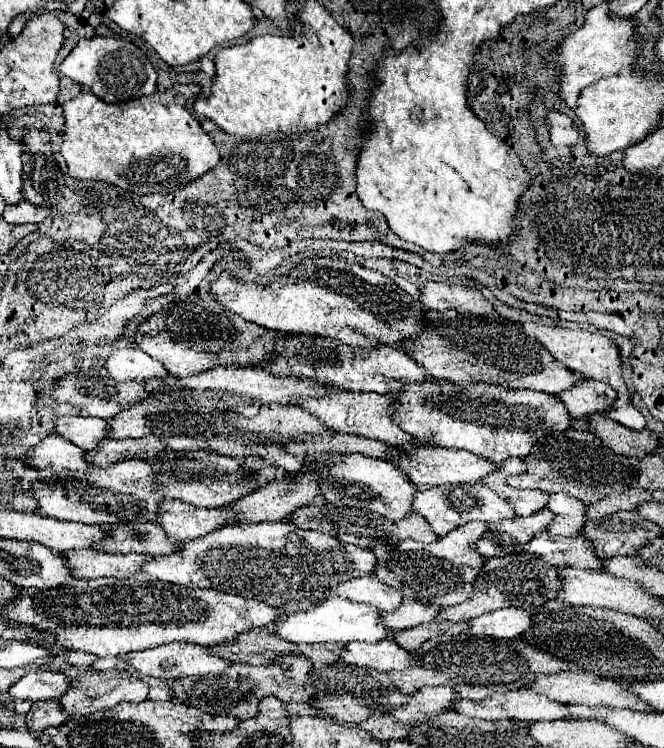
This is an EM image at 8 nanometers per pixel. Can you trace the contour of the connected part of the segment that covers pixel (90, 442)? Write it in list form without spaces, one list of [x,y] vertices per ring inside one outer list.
[[[66,416],[58,420],[56,432],[82,450],[96,450],[100,448],[100,442],[108,438],[108,422],[92,416]]]

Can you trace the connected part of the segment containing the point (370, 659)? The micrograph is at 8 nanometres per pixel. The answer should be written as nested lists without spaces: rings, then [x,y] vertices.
[[[396,640],[368,644],[368,642],[350,642],[340,662],[356,664],[374,670],[406,670],[412,662],[412,654],[398,646]]]

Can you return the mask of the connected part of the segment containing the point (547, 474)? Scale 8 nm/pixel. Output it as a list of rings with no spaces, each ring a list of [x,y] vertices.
[[[568,428],[560,434],[550,434],[548,438],[542,438],[532,448],[532,454],[524,458],[524,464],[526,472],[516,478],[508,478],[510,486],[540,488],[550,494],[564,492],[588,504],[594,504],[612,492],[632,488],[638,482],[638,460],[608,450],[608,446],[604,446],[602,440],[588,430]]]

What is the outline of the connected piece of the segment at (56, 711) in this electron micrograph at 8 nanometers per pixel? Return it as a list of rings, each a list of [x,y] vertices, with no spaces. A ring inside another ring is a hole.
[[[56,700],[36,702],[36,706],[26,714],[28,726],[32,732],[50,732],[70,720],[70,716],[62,710],[62,704]]]

